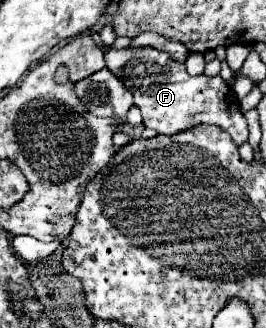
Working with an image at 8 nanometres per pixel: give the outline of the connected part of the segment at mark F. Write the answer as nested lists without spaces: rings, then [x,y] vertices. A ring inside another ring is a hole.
[[[129,47],[129,49],[105,49],[107,69],[121,79],[135,97],[135,105],[143,113],[143,123],[163,135],[187,131],[199,123],[217,125],[227,131],[237,145],[249,137],[247,121],[239,109],[239,101],[233,89],[221,77],[191,77],[183,63],[171,59],[169,53],[155,47]]]

